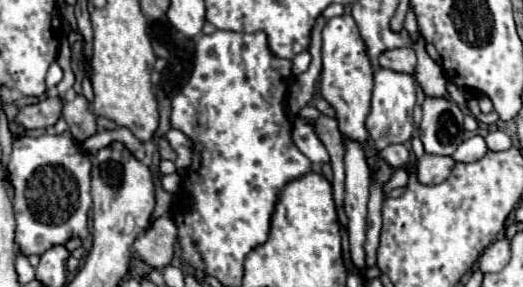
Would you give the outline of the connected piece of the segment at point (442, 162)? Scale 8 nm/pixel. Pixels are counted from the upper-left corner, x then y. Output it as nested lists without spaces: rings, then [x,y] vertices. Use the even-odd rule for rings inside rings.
[[[423,154],[423,158],[417,160],[419,180],[423,184],[437,184],[443,178],[447,178],[449,170],[455,166],[455,160],[451,156],[437,156],[437,154]]]

